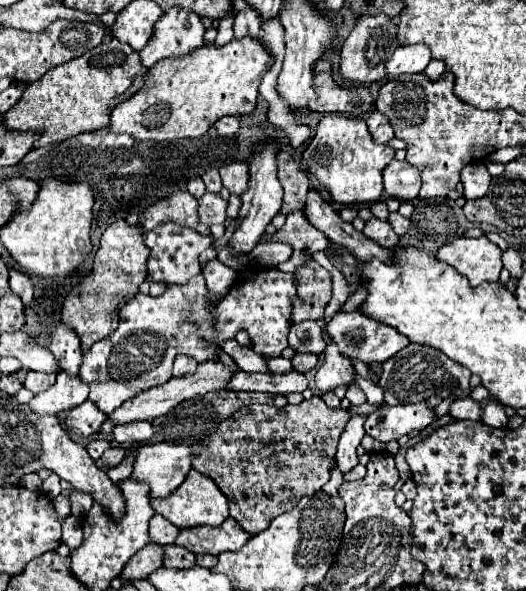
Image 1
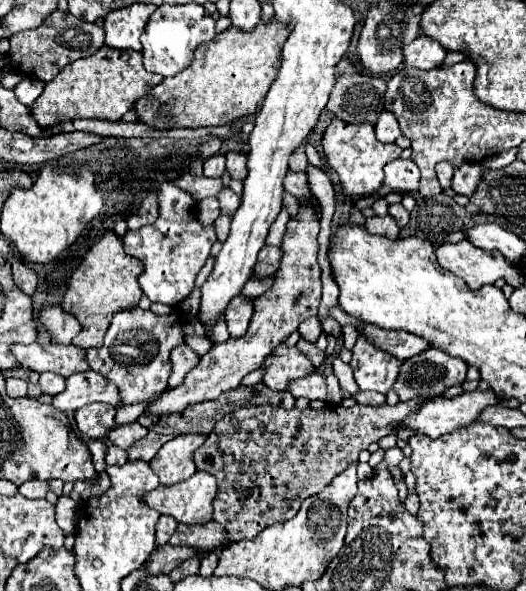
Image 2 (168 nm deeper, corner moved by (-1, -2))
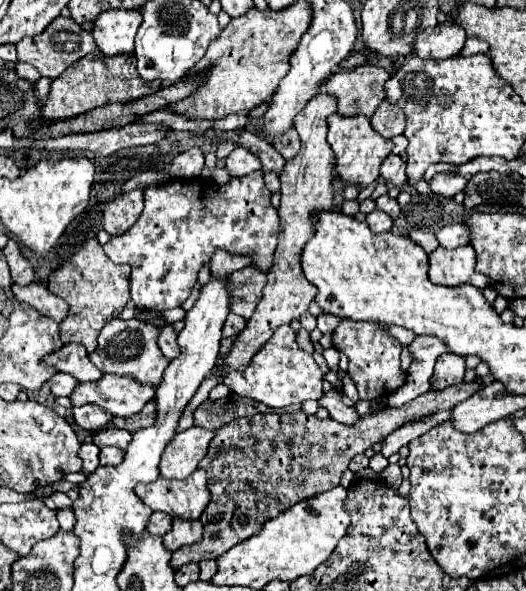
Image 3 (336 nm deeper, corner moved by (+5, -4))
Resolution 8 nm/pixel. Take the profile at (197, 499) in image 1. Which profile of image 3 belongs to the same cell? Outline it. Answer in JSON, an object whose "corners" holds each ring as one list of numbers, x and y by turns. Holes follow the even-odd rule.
{"corners":[[195,470,185,480,157,478,151,484,137,484,135,494,151,508,173,518,197,520,211,500,203,470]]}

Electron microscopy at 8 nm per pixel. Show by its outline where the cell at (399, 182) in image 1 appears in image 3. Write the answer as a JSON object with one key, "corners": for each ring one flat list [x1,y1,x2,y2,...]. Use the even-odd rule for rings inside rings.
{"corners":[[389,154,381,164,381,178,387,186,405,188,407,186,407,174,405,174,405,162,397,154]]}

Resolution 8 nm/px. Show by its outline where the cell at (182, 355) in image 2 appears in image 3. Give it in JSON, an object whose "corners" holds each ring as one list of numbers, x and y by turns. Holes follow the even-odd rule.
{"corners":[[165,326,161,328,161,334,159,334,159,348,161,352,165,354,167,360,173,360,181,354,179,350,179,344,177,344,177,332,171,328,171,326]]}

